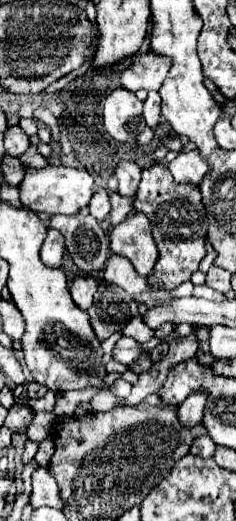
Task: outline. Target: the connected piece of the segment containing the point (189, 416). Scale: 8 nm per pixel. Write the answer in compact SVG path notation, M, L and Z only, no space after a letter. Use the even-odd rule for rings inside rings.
M201 391L191 393L191 395L179 405L179 411L177 411L179 421L181 421L183 425L187 425L187 427L197 425L197 423L201 421L201 417L203 417L205 403L207 403L207 393L201 393Z

